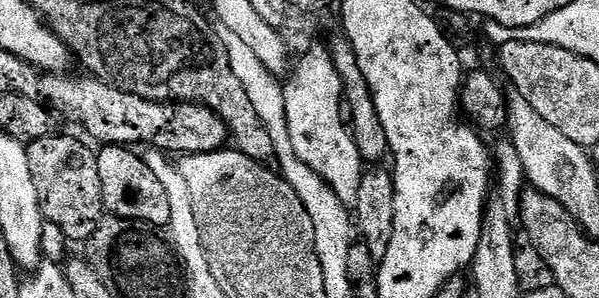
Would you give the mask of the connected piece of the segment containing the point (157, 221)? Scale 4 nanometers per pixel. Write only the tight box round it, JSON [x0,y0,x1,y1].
[97,144,172,228]

